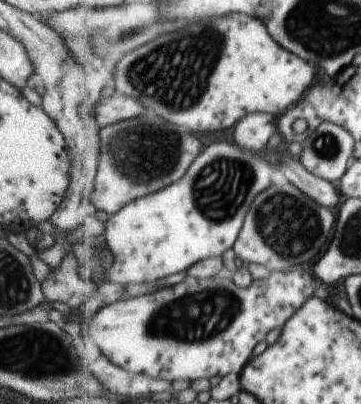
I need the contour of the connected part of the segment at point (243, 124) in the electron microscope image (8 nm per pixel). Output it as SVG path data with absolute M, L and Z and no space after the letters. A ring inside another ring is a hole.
M267 112L251 113L234 127L234 140L241 148L263 154L269 140L275 136L275 116Z

